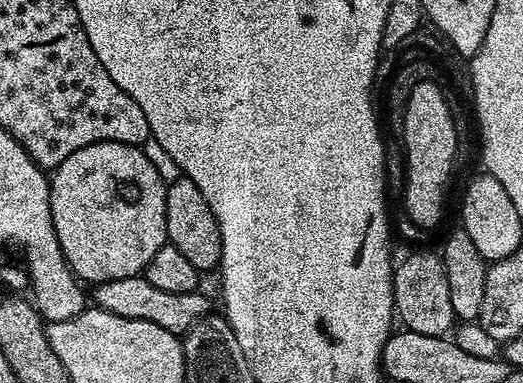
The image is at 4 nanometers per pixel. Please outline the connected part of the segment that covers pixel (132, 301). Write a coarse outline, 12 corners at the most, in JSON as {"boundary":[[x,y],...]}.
{"boundary":[[144,275],[99,281],[97,308],[184,335],[211,312],[202,291],[152,287]]}

